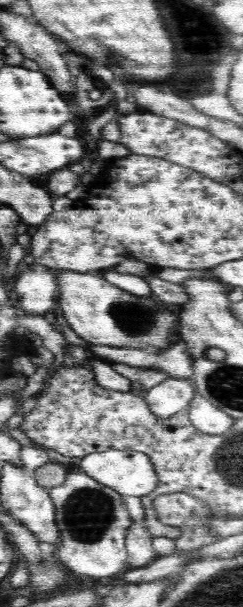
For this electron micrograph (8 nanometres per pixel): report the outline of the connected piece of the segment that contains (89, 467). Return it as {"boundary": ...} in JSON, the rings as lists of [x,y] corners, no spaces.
{"boundary":[[[108,450],[102,451],[102,453],[91,453],[81,457],[79,466],[80,472],[86,473],[98,483],[118,491],[122,497],[133,496],[142,499],[158,487],[158,476],[152,468],[151,459],[139,451]]]}

